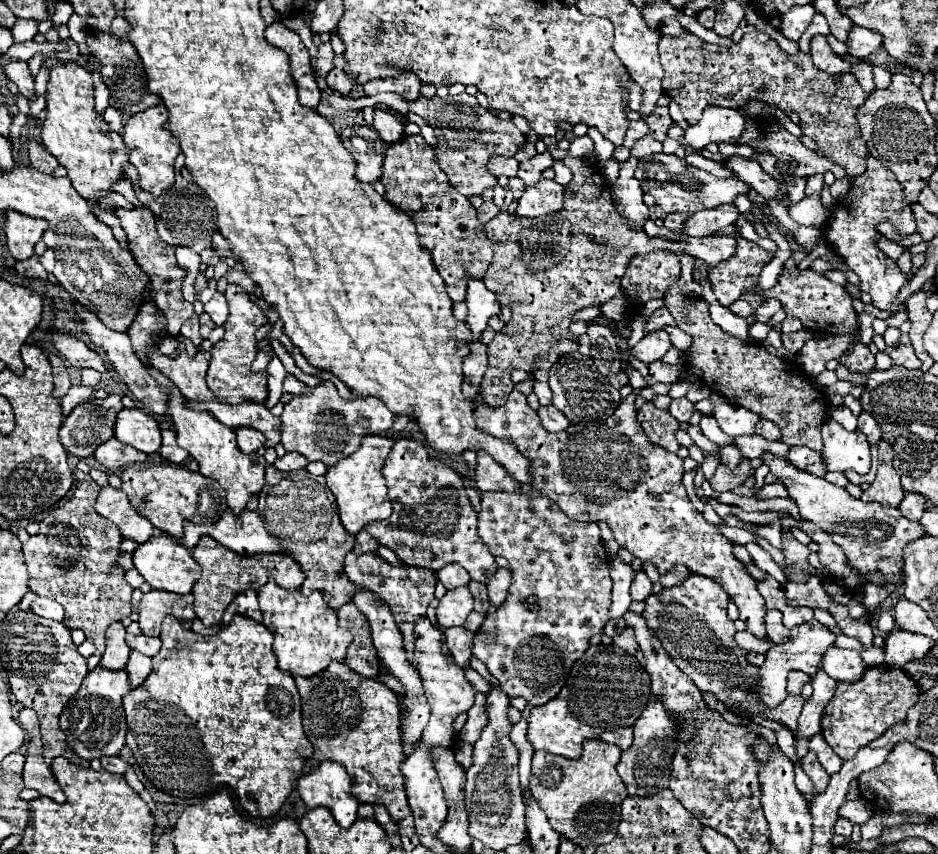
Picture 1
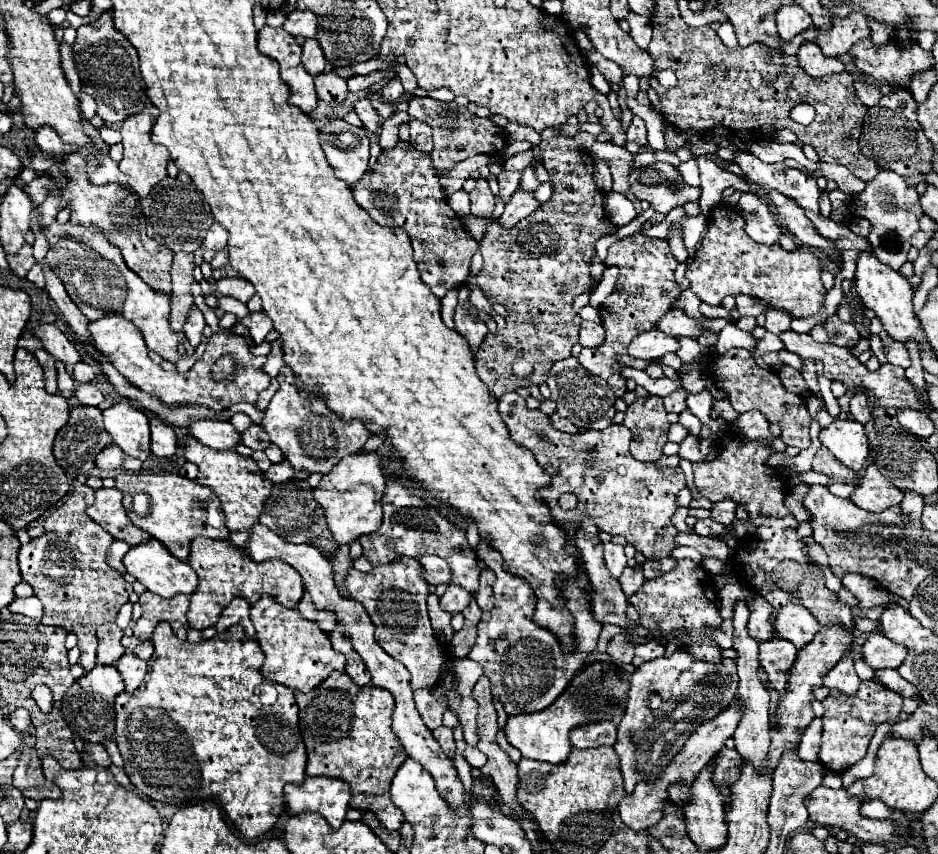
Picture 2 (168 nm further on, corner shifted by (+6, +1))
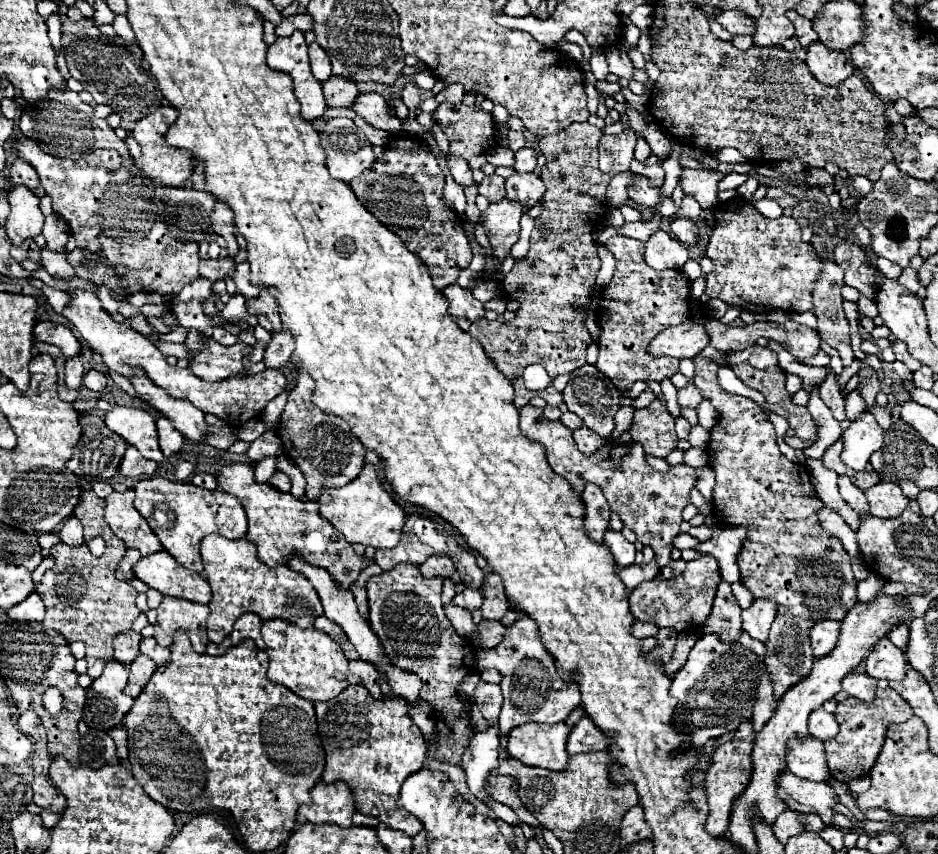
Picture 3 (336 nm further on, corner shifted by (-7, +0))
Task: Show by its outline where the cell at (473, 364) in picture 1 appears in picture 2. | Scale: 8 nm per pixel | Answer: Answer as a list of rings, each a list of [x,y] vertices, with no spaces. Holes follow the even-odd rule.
[[[457,306],[455,310],[455,330],[467,338],[471,352],[477,352],[483,344],[489,328],[475,318],[475,310],[471,306]]]

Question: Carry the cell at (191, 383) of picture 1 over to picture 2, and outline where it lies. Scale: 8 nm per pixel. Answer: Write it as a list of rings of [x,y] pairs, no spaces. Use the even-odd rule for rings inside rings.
[[[113,314],[113,316],[101,318],[99,322],[89,322],[89,328],[95,340],[95,346],[103,356],[107,356],[129,382],[133,382],[135,386],[139,386],[141,390],[149,394],[155,394],[165,404],[203,404],[213,410],[227,410],[237,402],[255,404],[259,398],[259,392],[263,392],[271,380],[269,374],[263,370],[265,356],[251,354],[243,336],[233,334],[231,330],[215,332],[207,344],[203,358],[197,360],[189,372],[181,374],[181,372],[165,372],[159,364],[155,364],[149,358],[149,350],[147,350],[147,344],[143,342],[143,336],[139,334],[139,330],[135,330],[133,322],[127,322],[127,318]],[[223,354],[231,354],[237,360],[235,364],[237,374],[233,380],[227,380],[227,382],[211,382],[211,376],[209,376],[211,366]]]

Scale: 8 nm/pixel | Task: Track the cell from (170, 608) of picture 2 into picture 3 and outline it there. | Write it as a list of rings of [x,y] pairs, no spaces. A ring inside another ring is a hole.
[[[164,597],[158,611],[158,621],[156,621],[156,631],[154,639],[170,647],[172,645],[172,635],[176,629],[182,629],[190,635],[190,641],[198,653],[206,651],[206,619],[210,615],[208,605],[200,603],[188,603],[186,599],[176,599],[176,597]]]

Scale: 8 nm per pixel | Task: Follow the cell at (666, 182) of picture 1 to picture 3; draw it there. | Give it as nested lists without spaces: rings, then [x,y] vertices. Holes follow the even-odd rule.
[[[638,177],[632,187],[628,187],[628,199],[634,201],[636,205],[644,205],[644,207],[652,207],[654,203],[660,203],[660,189],[650,187],[646,177]]]

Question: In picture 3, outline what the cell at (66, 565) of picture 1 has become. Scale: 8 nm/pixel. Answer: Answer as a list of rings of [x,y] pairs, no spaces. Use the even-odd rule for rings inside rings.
[[[92,489],[82,491],[80,503],[74,509],[74,515],[84,525],[84,539],[102,537],[106,541],[106,551],[102,557],[94,557],[86,543],[78,547],[70,547],[66,543],[58,543],[50,553],[54,557],[54,567],[48,569],[40,583],[36,585],[36,593],[42,597],[46,607],[46,617],[42,621],[44,627],[58,631],[64,635],[68,643],[82,641],[86,645],[86,661],[88,661],[88,677],[100,677],[104,665],[114,659],[112,639],[118,633],[130,631],[130,625],[140,615],[134,599],[136,589],[130,583],[118,581],[114,571],[122,557],[126,555],[124,543],[112,533],[108,523],[104,521],[106,501],[100,499]]]

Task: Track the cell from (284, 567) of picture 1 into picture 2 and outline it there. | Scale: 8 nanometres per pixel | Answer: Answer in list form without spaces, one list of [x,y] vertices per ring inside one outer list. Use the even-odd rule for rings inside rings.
[[[193,538],[191,540],[191,556],[189,556],[191,568],[199,576],[199,584],[195,594],[191,594],[191,606],[187,612],[189,626],[203,630],[209,626],[215,626],[223,608],[231,602],[235,596],[247,598],[251,604],[259,600],[263,594],[271,594],[287,608],[295,608],[299,598],[303,596],[303,582],[299,578],[299,572],[291,566],[287,566],[281,560],[267,560],[267,562],[253,562],[243,554],[239,548],[229,544],[227,540],[209,540],[209,538]]]

